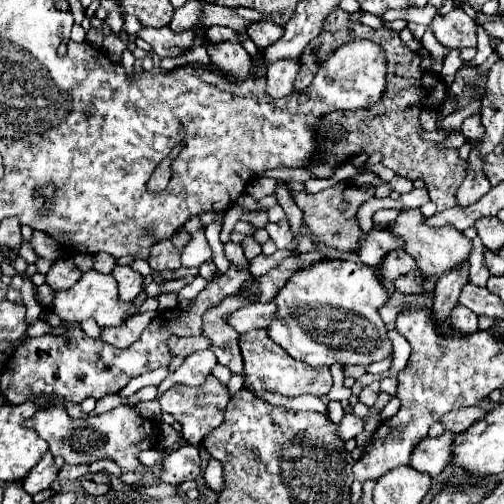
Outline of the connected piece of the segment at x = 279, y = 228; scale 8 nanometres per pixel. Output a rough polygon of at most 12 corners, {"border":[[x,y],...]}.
{"border":[[288,220],[268,224],[270,240],[278,250],[288,248],[294,240]]}

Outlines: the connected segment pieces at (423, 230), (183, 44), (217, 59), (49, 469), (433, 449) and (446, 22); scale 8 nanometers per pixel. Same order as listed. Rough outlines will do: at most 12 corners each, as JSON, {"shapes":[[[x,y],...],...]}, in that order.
{"shapes":[[[402,210],[390,232],[424,276],[440,280],[472,252],[450,226],[428,228]],[[142,28],[156,56],[176,58],[194,48],[196,30]],[[206,42],[210,60],[244,80],[250,54],[240,42]],[[42,456],[38,466],[22,480],[30,496],[48,490],[58,476],[54,456]],[[452,432],[414,448],[420,472],[440,474],[450,464]],[[460,8],[434,16],[436,40],[477,46],[477,23]]]}

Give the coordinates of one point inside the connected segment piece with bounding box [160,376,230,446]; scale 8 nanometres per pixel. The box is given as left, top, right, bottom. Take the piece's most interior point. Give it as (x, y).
(199, 410)

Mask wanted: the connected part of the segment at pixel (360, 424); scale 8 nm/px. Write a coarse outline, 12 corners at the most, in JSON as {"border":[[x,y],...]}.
{"border":[[346,414],[340,422],[344,440],[356,438],[366,426],[366,418]]}

